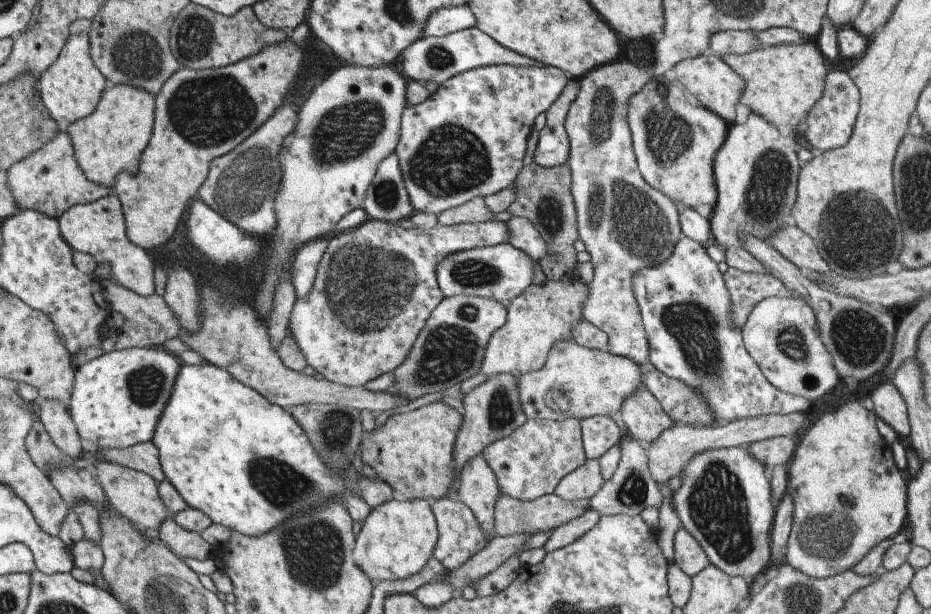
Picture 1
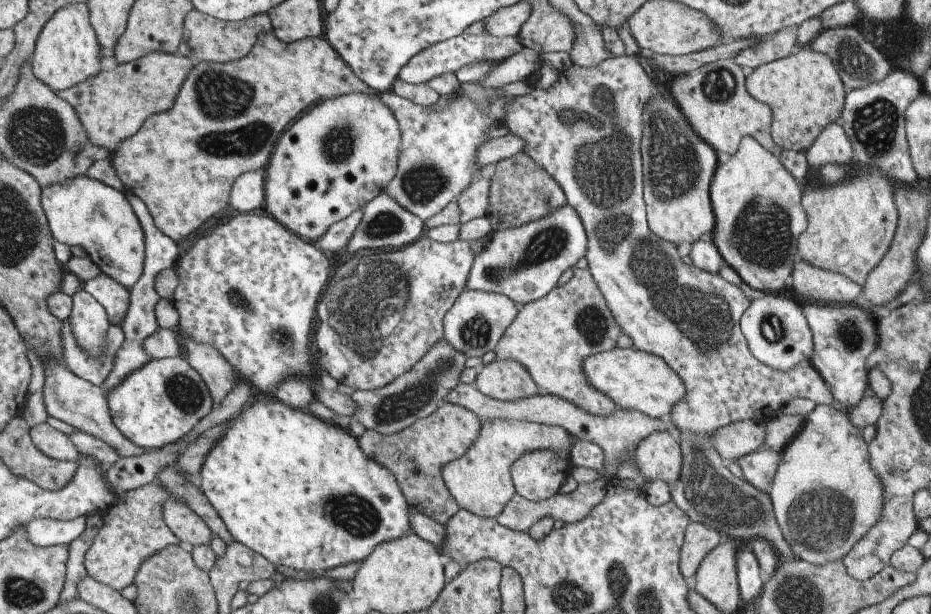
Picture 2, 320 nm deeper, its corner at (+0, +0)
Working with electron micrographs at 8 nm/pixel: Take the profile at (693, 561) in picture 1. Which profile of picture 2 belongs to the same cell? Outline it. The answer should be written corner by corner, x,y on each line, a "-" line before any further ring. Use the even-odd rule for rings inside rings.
689,522
685,527
680,553
678,554
679,572
685,578
691,578
705,555
723,539
724,536
715,529

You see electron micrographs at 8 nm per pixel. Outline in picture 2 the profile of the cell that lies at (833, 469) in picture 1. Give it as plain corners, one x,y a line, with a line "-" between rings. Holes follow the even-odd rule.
815,405
815,408
805,417
802,428
799,432
784,446
779,452
779,462
772,478
771,490
768,494
772,502
772,512
774,521
778,524
785,542
788,544
790,551
796,558
813,565
822,565
831,561
840,560
840,558
853,546
853,543
863,536
873,523
880,519
880,510
882,503
882,488
873,474
872,468
869,468
866,443
861,437
861,430
856,429
848,419
848,415
842,411
836,410
831,405

